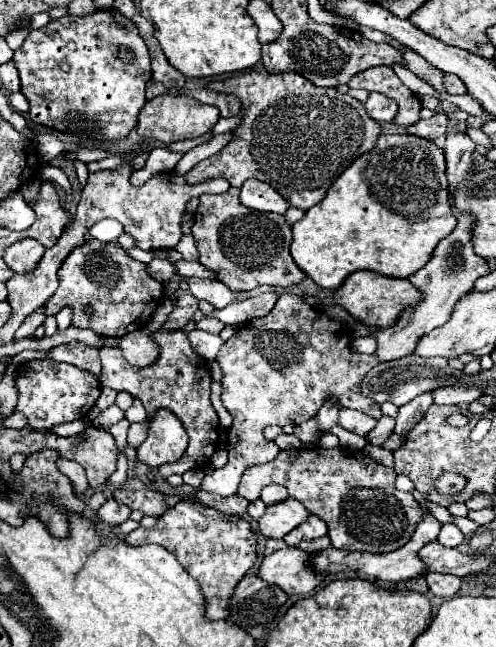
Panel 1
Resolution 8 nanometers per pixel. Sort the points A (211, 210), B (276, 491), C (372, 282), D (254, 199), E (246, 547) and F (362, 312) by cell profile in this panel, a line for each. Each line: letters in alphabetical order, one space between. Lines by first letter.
A
B
C F
D
E

